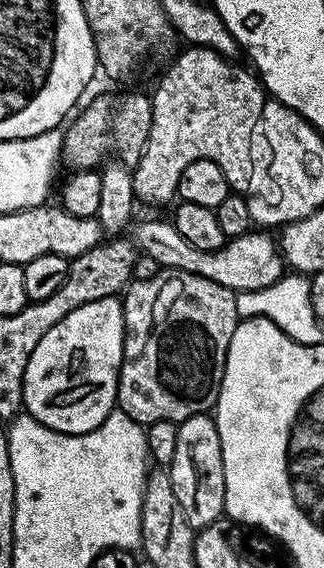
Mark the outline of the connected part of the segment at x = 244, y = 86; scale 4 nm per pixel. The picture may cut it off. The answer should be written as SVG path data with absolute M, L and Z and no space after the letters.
M185 47L185 52L169 66L160 80L152 97L152 121L150 136L142 150L142 158L136 168L131 169L134 182L133 197L137 201L145 200L148 204L164 204L176 196L178 178L190 162L209 160L214 162L226 174L229 189L236 194L245 194L250 188L250 174L253 163L250 160L251 135L254 124L262 113L266 101L266 89L251 71L239 68L231 59L219 56L209 48Z

